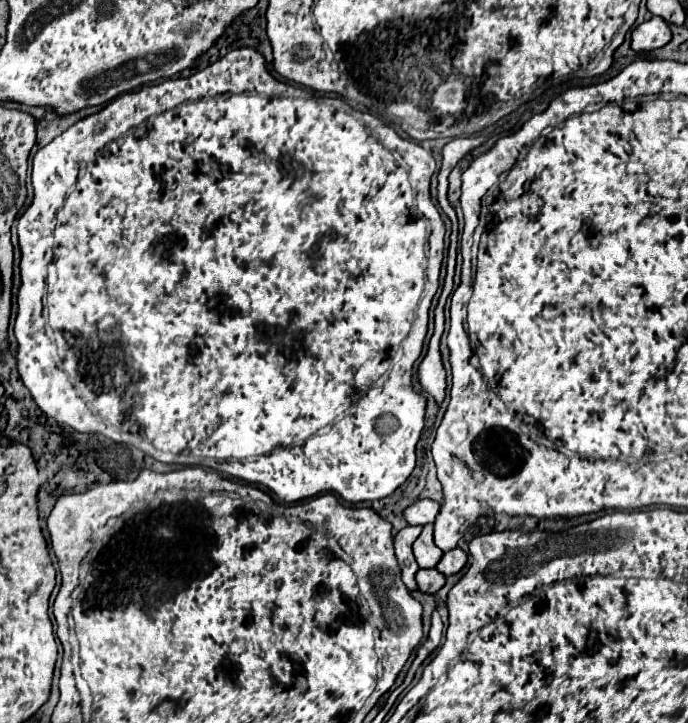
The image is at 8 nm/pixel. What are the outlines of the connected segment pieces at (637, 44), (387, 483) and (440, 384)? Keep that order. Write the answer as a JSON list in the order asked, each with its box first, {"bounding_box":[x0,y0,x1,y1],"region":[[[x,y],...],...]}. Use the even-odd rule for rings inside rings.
[{"bounding_box":[630,17,672,51],"region":[[[652,17],[650,21],[644,21],[634,29],[630,47],[632,51],[654,51],[664,47],[670,39],[672,39],[672,33],[668,23],[660,17]]]},{"bounding_box":[14,49,445,503],"region":[[[234,49],[226,57],[218,59],[214,65],[194,73],[192,77],[178,77],[168,79],[160,85],[146,85],[138,91],[130,91],[108,103],[102,111],[88,115],[68,127],[62,135],[42,147],[32,159],[32,185],[34,185],[34,199],[30,207],[16,219],[18,229],[18,245],[20,245],[20,277],[22,285],[18,287],[18,315],[14,321],[14,335],[18,325],[18,347],[16,347],[16,363],[22,383],[32,393],[36,405],[52,419],[62,425],[72,427],[80,433],[100,433],[116,443],[136,447],[146,455],[162,461],[162,463],[176,463],[176,465],[202,465],[212,467],[220,473],[234,475],[246,483],[264,485],[278,495],[282,503],[296,503],[308,497],[316,497],[320,493],[338,493],[348,503],[360,501],[376,501],[390,495],[396,487],[400,487],[412,473],[416,465],[416,443],[420,441],[424,429],[424,413],[426,413],[426,397],[412,389],[412,365],[420,357],[423,342],[428,331],[430,301],[439,287],[439,275],[443,260],[445,225],[440,219],[440,213],[430,201],[430,179],[436,173],[438,165],[432,153],[422,149],[418,143],[402,139],[390,125],[382,123],[380,119],[370,113],[351,108],[339,97],[312,97],[308,91],[282,83],[274,79],[268,69],[264,57],[256,49]],[[390,369],[390,377],[382,377]]]},{"bounding_box":[418,305,446,403],"region":[[[440,305],[436,309],[436,325],[434,325],[434,335],[428,345],[428,353],[418,367],[418,377],[420,377],[422,389],[426,393],[430,393],[438,403],[442,403],[444,389],[446,389],[446,369],[442,365],[442,353],[440,353],[442,331],[444,331],[444,309]]]}]

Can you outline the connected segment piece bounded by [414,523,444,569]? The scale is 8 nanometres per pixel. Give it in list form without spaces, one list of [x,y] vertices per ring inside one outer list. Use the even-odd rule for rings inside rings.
[[[428,523],[428,525],[424,525],[420,537],[414,543],[414,557],[418,561],[418,567],[420,569],[432,569],[432,567],[436,567],[436,563],[440,561],[440,555],[444,555],[444,553],[434,545],[432,525]]]

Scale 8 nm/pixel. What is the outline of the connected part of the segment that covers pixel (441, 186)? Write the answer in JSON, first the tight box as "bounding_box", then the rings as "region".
{"bounding_box":[438,135,490,233],"region":[[[478,135],[478,137],[460,137],[460,139],[452,139],[450,143],[444,145],[442,149],[442,169],[438,173],[438,203],[440,207],[444,209],[444,213],[450,217],[452,221],[452,233],[456,233],[456,213],[454,209],[450,207],[448,199],[446,199],[446,193],[448,193],[448,187],[446,187],[446,181],[448,181],[448,175],[450,171],[456,167],[456,163],[466,155],[470,153],[472,149],[476,149],[478,145],[482,145],[490,135]]]}

